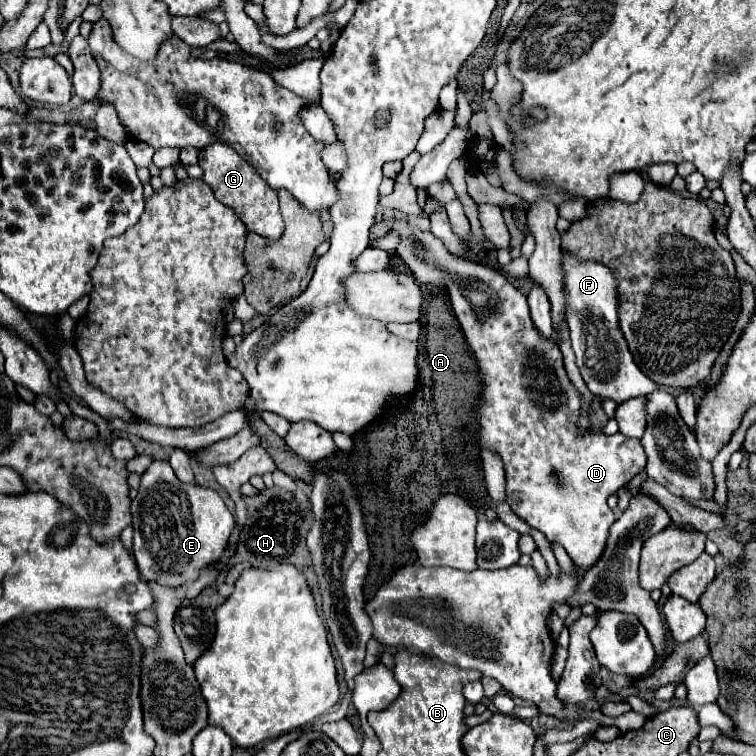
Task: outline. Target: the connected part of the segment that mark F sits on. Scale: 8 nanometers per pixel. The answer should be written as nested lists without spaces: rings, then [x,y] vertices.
[[[562,254],[566,292],[568,292],[568,326],[572,348],[576,354],[576,364],[588,386],[588,390],[600,398],[614,400],[616,404],[626,402],[632,396],[652,394],[658,384],[648,380],[634,364],[628,344],[618,328],[618,300],[616,300],[616,280],[610,268],[600,262],[580,262],[574,256]]]

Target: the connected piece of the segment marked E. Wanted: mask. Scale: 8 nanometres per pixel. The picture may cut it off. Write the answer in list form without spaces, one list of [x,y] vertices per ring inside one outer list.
[[[154,460],[142,474],[138,496],[132,500],[132,526],[132,552],[142,578],[176,588],[196,580],[200,570],[220,560],[234,528],[234,516],[214,490],[180,484],[166,460]]]

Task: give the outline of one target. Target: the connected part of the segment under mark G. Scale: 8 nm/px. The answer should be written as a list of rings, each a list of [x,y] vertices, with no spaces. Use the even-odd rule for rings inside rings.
[[[208,144],[208,148],[200,150],[198,164],[204,168],[204,182],[212,188],[216,200],[232,208],[248,232],[260,234],[268,240],[280,240],[284,222],[278,208],[278,192],[268,188],[268,184],[264,184],[258,172],[240,154],[228,148],[228,144]]]

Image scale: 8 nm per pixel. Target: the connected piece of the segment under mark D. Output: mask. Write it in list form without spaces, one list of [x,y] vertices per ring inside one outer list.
[[[394,218],[390,232],[400,232],[402,240],[394,254],[412,270],[412,276],[422,286],[438,286],[446,292],[450,306],[460,322],[460,328],[476,354],[482,372],[482,402],[480,402],[480,444],[500,454],[504,462],[506,478],[506,498],[512,510],[524,518],[532,528],[538,528],[550,542],[558,542],[570,554],[580,570],[592,568],[606,548],[608,530],[612,526],[614,512],[608,508],[606,498],[616,494],[624,484],[628,484],[638,472],[644,470],[646,456],[638,438],[628,438],[620,432],[604,436],[598,432],[606,424],[604,412],[600,408],[600,398],[592,404],[592,426],[586,436],[576,436],[576,424],[580,416],[580,394],[570,382],[564,364],[560,360],[560,350],[552,340],[540,340],[532,328],[532,318],[528,312],[526,296],[514,288],[498,272],[452,256],[444,242],[436,238],[430,230],[416,230],[404,218]]]

